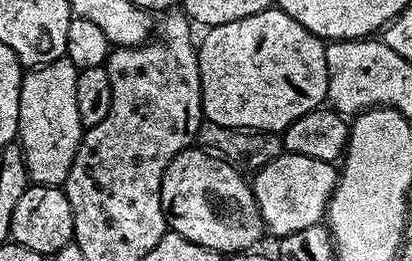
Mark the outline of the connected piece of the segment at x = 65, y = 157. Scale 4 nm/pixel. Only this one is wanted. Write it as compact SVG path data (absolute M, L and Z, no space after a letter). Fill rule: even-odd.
M67 57L58 59L45 66L29 69L20 84L20 128L18 145L24 152L24 166L28 169L29 179L41 186L63 187L74 164L76 149L80 147L81 137L86 129L78 116L78 71Z

